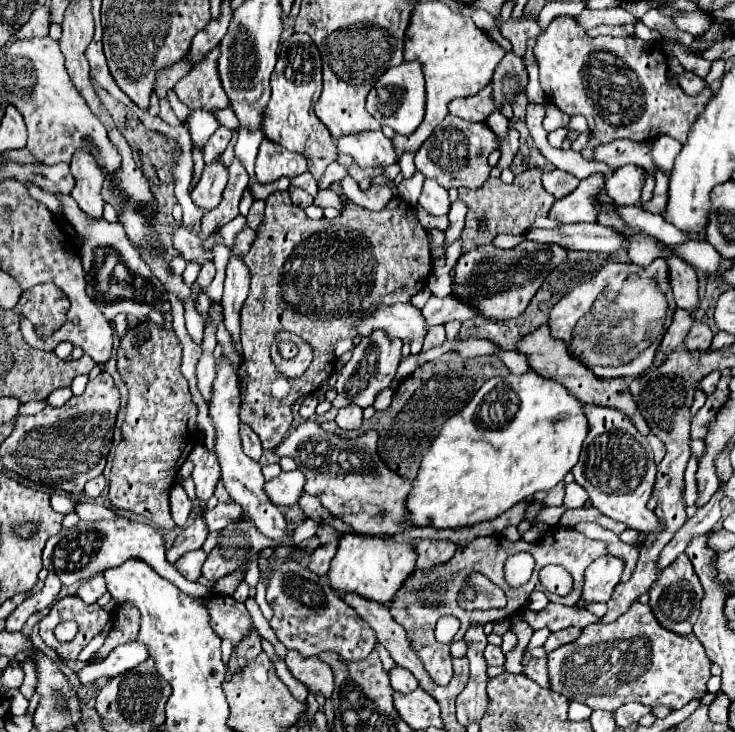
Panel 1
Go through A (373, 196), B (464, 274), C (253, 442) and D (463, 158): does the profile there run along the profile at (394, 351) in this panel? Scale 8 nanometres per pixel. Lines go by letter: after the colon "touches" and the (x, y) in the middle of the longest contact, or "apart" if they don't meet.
A: apart
B: apart
C: apart
D: apart

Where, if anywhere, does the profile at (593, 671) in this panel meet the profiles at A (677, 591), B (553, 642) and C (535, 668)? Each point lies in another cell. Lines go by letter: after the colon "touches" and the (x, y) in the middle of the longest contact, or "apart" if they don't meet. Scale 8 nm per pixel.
A: touches (663, 626)
B: touches (565, 643)
C: touches (547, 672)

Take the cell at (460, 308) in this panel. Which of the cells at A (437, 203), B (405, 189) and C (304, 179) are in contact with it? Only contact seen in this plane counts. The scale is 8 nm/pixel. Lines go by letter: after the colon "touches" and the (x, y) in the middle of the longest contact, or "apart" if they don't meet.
A: apart
B: apart
C: apart

